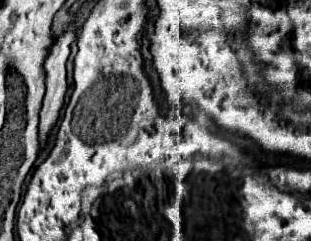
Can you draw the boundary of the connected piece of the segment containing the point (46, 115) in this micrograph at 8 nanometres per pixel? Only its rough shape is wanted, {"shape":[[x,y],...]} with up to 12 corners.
{"shape":[[74,27],[52,47],[40,109],[40,151],[60,117]]}

